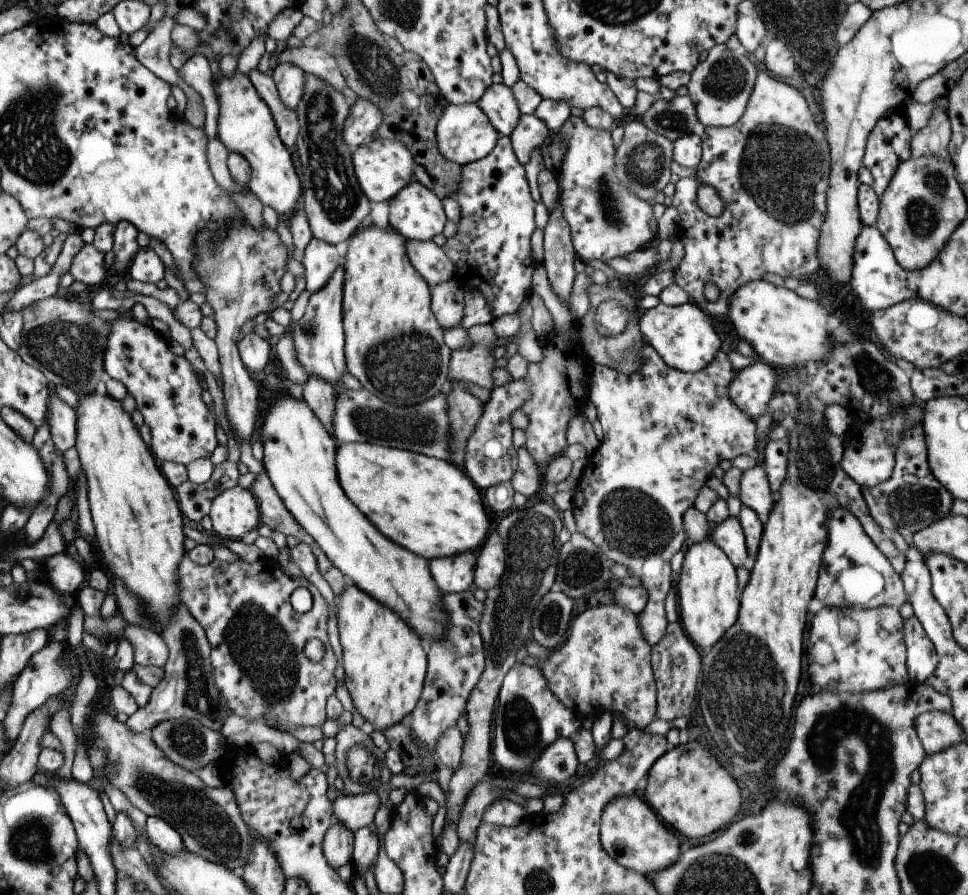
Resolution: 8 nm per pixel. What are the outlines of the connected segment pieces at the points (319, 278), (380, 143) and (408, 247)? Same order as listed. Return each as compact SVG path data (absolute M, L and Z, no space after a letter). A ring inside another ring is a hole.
M312 236L301 252L299 261L304 270L305 289L311 294L329 280L329 276L339 262L342 262L342 258L337 253L335 245Z
M371 136L365 142L357 145L351 151L350 157L358 185L370 203L388 201L403 186L413 180L413 157L408 148L396 140Z
M404 239L404 249L408 261L429 288L451 278L453 263L431 240Z

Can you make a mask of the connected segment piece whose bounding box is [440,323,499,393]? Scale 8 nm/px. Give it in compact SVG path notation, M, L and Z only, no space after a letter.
M490 323L470 326L467 330L470 346L451 351L448 375L441 392L449 390L453 381L467 381L479 388L491 390L494 387L492 370L499 363L491 355L496 335Z

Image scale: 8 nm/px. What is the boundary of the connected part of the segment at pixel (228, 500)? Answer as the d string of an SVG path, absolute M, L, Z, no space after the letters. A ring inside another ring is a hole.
M238 485L225 489L210 504L208 512L212 529L218 539L241 539L259 525L259 509L250 489Z

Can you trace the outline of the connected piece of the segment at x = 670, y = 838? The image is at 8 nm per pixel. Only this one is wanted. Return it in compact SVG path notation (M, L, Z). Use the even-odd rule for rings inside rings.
M627 795L605 803L601 809L598 835L600 845L609 858L647 878L678 860L679 840L683 840L656 817L643 797Z

